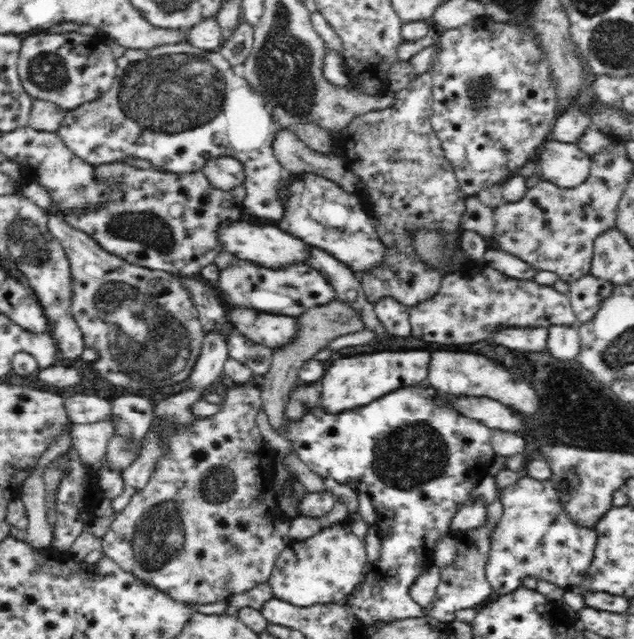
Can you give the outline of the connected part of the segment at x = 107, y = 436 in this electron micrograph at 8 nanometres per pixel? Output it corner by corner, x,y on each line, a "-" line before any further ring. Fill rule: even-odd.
112,415
98,422
70,425
69,430
73,446
75,446
81,461
95,469
101,467
101,461
106,455
109,441
118,435
116,421

